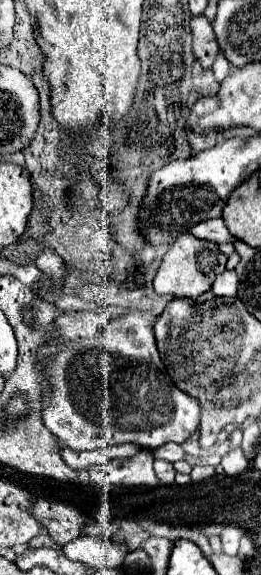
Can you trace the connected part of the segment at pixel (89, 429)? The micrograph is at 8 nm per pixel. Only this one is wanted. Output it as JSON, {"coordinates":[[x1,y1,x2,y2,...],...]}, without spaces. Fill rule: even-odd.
{"coordinates":[[133,309,119,319,105,319,105,315,89,311,67,313,59,317,59,345,41,347,45,373,51,385,51,393,45,397,43,423,63,445,77,451,119,443,135,443,139,447,157,449,169,441,183,443,197,431,201,405,195,397,179,391,169,379,157,353,153,321,153,315]]}

